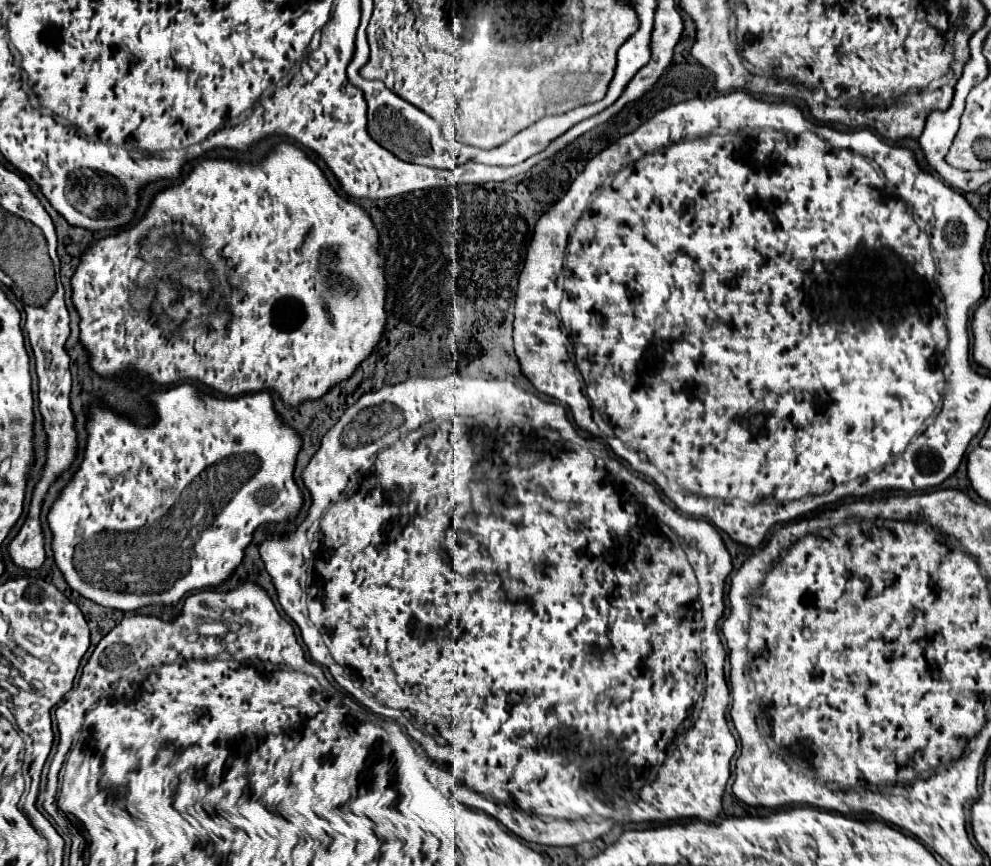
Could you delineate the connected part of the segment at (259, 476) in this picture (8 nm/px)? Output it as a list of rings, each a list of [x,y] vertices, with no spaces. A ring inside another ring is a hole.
[[[179,384],[173,386],[171,390],[165,392],[155,392],[151,394],[151,402],[157,406],[157,422],[153,428],[141,428],[129,422],[127,418],[121,418],[113,410],[103,410],[99,406],[91,408],[91,420],[87,422],[87,450],[85,450],[85,460],[81,462],[79,470],[71,478],[71,482],[63,488],[61,496],[53,504],[47,520],[49,528],[53,532],[53,550],[55,550],[55,562],[59,570],[63,572],[67,584],[77,590],[81,596],[93,600],[99,606],[107,608],[117,608],[123,612],[137,610],[149,604],[159,604],[159,606],[173,606],[177,604],[187,592],[191,590],[201,590],[201,588],[213,588],[225,582],[231,572],[239,566],[243,560],[245,548],[253,538],[253,532],[261,524],[279,524],[285,522],[293,516],[297,516],[303,496],[301,490],[297,488],[293,480],[293,468],[295,468],[295,458],[301,448],[301,438],[297,436],[295,430],[285,426],[279,416],[273,410],[273,400],[269,392],[256,392],[244,394],[237,398],[218,399],[211,396],[203,396],[197,392],[191,384]]]

